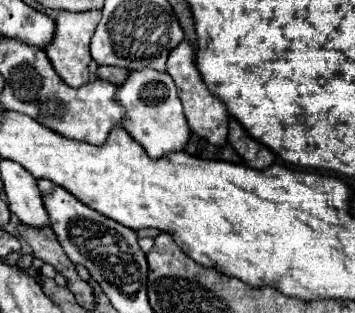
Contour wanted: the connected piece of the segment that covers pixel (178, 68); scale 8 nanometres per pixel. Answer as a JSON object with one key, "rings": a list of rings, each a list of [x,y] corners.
{"rings":[[[182,40],[176,50],[170,52],[168,56],[168,62],[166,62],[166,72],[172,76],[172,80],[176,82],[176,88],[178,88],[178,96],[184,104],[184,114],[186,114],[186,120],[188,120],[188,126],[194,134],[206,138],[210,144],[216,144],[216,146],[222,146],[226,144],[226,138],[228,138],[228,112],[226,112],[226,106],[222,104],[220,98],[216,98],[204,84],[202,76],[200,76],[200,70],[196,68],[196,56],[194,56],[194,50],[192,46]]]}

